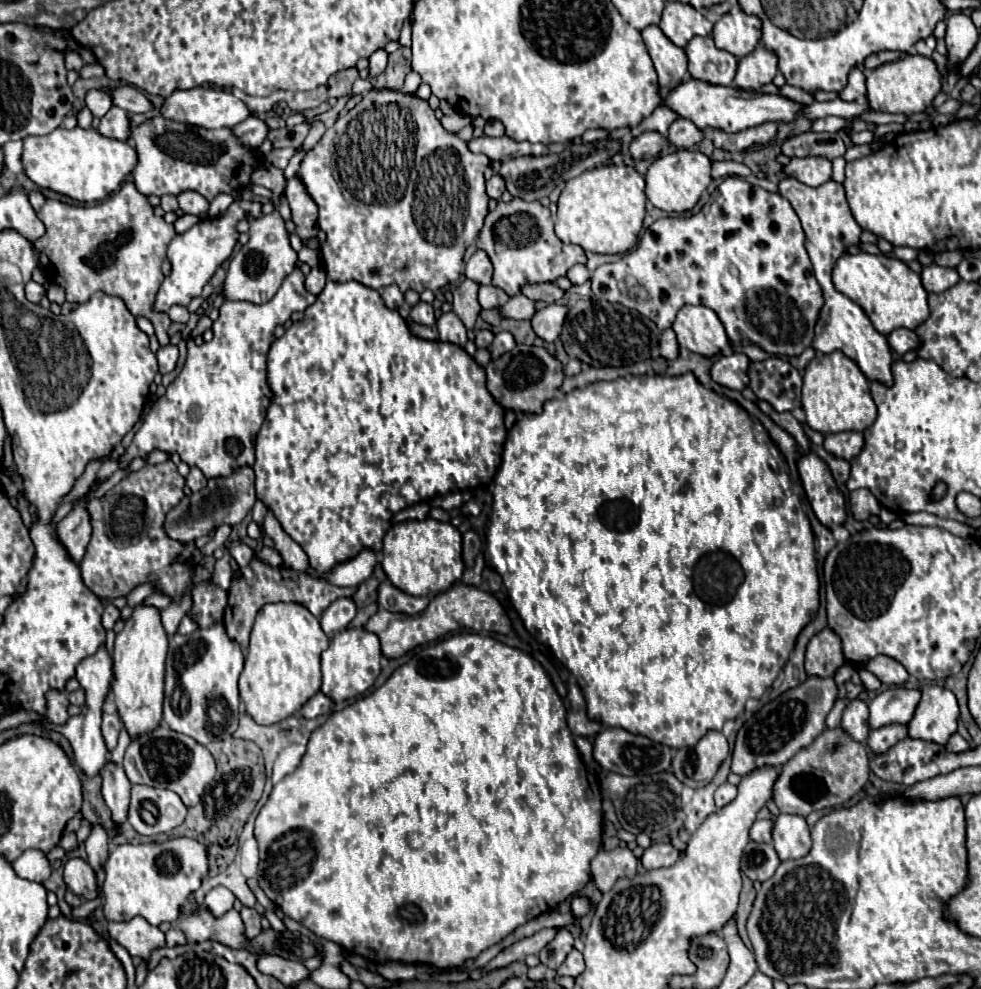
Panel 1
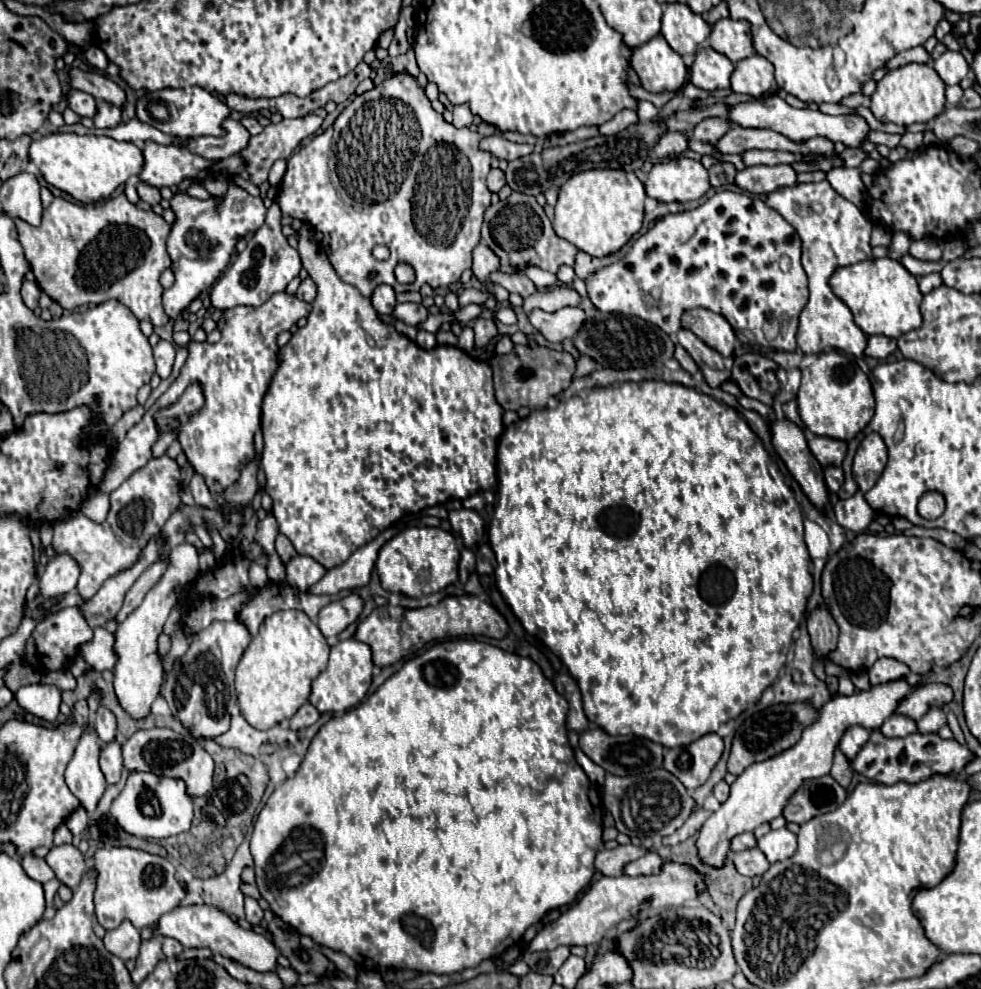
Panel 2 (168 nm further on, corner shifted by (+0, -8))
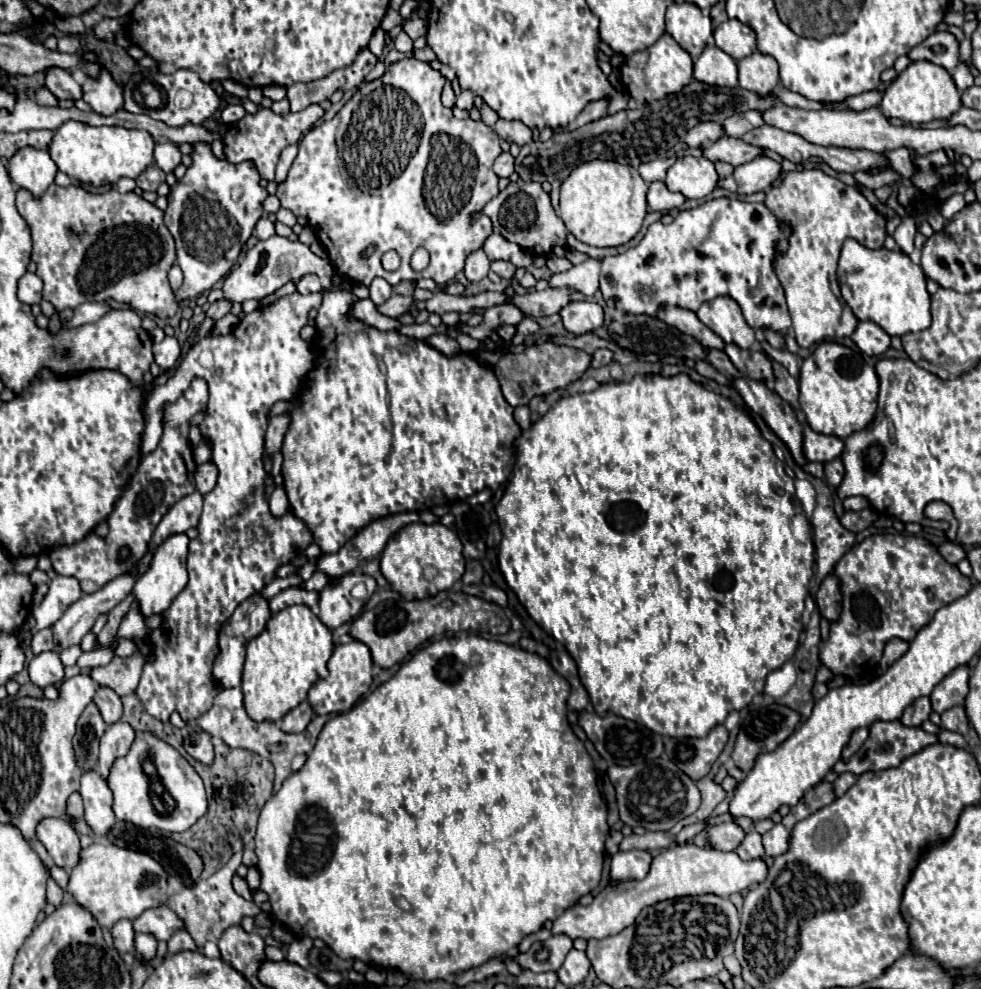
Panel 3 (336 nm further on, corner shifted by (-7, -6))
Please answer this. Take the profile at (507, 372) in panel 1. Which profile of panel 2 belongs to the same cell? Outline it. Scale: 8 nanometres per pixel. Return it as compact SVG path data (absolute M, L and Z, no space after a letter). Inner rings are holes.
M515 346L505 356L493 356L487 360L493 368L493 384L497 402L505 410L519 410L521 406L543 408L549 396L557 396L569 388L575 374L575 358L569 352L557 352L545 346Z

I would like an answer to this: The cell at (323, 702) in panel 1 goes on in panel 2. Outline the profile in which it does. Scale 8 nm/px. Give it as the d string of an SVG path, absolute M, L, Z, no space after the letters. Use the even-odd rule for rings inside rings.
M307 702L307 704L303 704L303 706L295 712L295 716L289 720L289 726L291 726L291 730L303 730L303 728L315 724L315 722L319 720L319 716L321 716L321 714L317 712L317 708Z

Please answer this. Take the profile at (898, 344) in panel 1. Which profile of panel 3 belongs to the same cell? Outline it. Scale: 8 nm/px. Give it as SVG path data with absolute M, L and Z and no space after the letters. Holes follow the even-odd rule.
M858 322L852 340L868 356L880 356L890 348L890 336L878 324L872 322Z

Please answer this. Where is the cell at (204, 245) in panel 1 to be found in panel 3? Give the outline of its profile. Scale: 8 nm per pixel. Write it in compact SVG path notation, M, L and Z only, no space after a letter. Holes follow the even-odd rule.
M194 144L192 160L194 164L186 170L186 176L170 188L168 208L164 212L164 222L176 240L178 266L184 272L184 284L174 292L178 304L196 300L232 270L242 246L260 220L264 212L262 204L268 198L252 162L232 164L218 160L208 144Z

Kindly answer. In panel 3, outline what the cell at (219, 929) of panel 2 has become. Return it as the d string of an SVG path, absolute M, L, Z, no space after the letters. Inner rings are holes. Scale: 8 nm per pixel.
M168 906L150 908L134 920L136 932L146 932L156 936L156 940L168 940L174 932L184 930L184 922Z

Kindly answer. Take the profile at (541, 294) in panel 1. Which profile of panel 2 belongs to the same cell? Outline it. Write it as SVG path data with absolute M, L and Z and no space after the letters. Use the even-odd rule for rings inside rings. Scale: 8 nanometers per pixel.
M495 270L495 272L489 276L489 280L491 280L493 284L499 284L499 286L507 288L509 292L521 294L523 298L531 296L531 294L537 290L535 284L533 284L525 274L521 274L521 272L517 272L517 274L507 274L507 272Z

